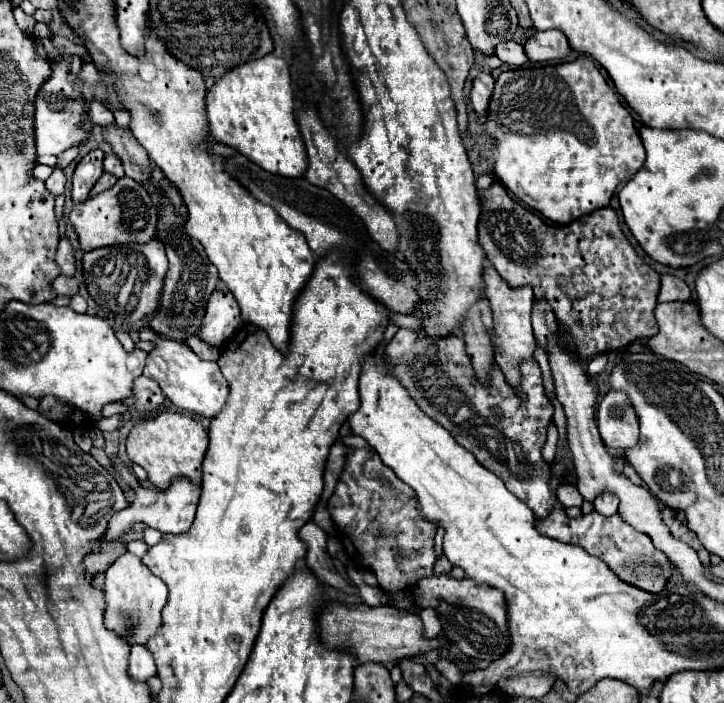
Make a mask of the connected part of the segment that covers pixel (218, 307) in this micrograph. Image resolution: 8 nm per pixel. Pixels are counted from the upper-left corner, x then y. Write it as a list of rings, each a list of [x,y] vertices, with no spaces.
[[[225,288],[225,292],[215,290],[209,298],[199,338],[211,346],[223,346],[233,338],[241,324],[241,310],[233,292],[229,292],[229,288]]]

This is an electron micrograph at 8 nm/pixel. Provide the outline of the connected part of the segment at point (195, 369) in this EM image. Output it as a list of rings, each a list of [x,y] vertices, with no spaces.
[[[139,328],[141,340],[149,340],[153,344],[153,350],[147,354],[147,364],[143,374],[149,376],[159,384],[163,394],[179,408],[193,414],[199,414],[203,418],[215,418],[219,410],[225,406],[227,400],[227,380],[223,378],[219,366],[215,362],[201,360],[187,344],[169,340],[153,332],[151,328]]]

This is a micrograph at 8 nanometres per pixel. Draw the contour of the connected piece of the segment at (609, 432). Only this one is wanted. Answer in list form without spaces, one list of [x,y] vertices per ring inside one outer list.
[[[607,392],[603,402],[597,406],[597,426],[609,448],[633,448],[639,440],[637,412],[633,412],[633,404],[629,404],[625,392]]]

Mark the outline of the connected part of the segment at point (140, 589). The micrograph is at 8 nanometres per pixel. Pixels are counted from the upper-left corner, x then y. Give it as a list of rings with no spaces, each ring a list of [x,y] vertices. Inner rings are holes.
[[[131,552],[121,554],[105,572],[103,584],[107,610],[105,626],[123,636],[129,644],[147,644],[147,640],[161,626],[161,610],[167,604],[167,586]]]

